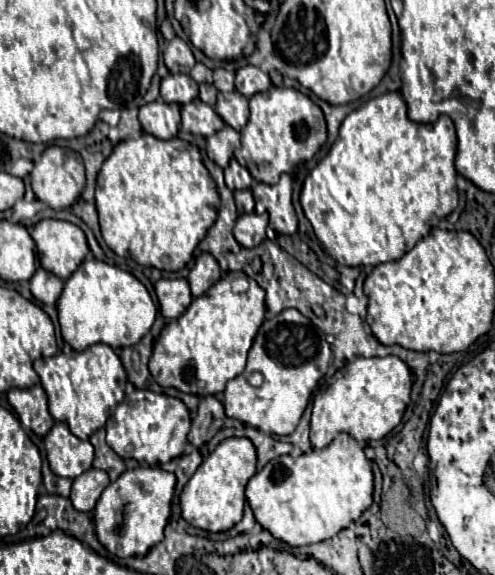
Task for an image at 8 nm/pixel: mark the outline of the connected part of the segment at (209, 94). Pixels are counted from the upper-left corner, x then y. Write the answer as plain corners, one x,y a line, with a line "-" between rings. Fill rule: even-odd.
202,84
200,86
200,100
206,102
208,106
216,106
216,96
218,96
216,86
212,86
212,84

